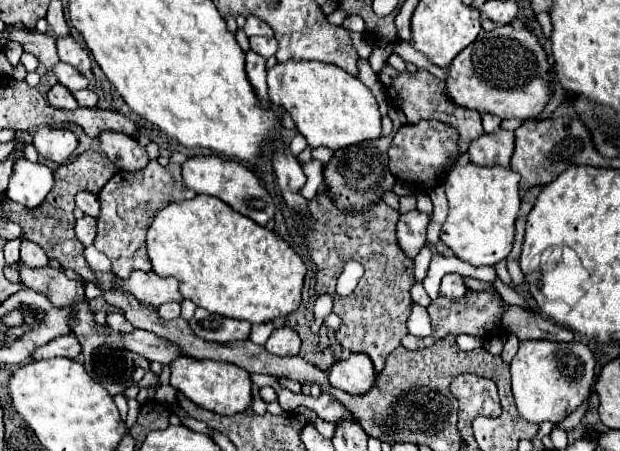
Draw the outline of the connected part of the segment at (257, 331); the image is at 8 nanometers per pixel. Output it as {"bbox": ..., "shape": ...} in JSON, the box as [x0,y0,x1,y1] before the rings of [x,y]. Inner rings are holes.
{"bbox":[250,323,274,345],"shape":[[[262,323],[262,325],[254,325],[252,327],[252,335],[250,335],[250,341],[256,343],[256,345],[264,345],[264,341],[270,337],[270,333],[274,331],[274,323]]]}

